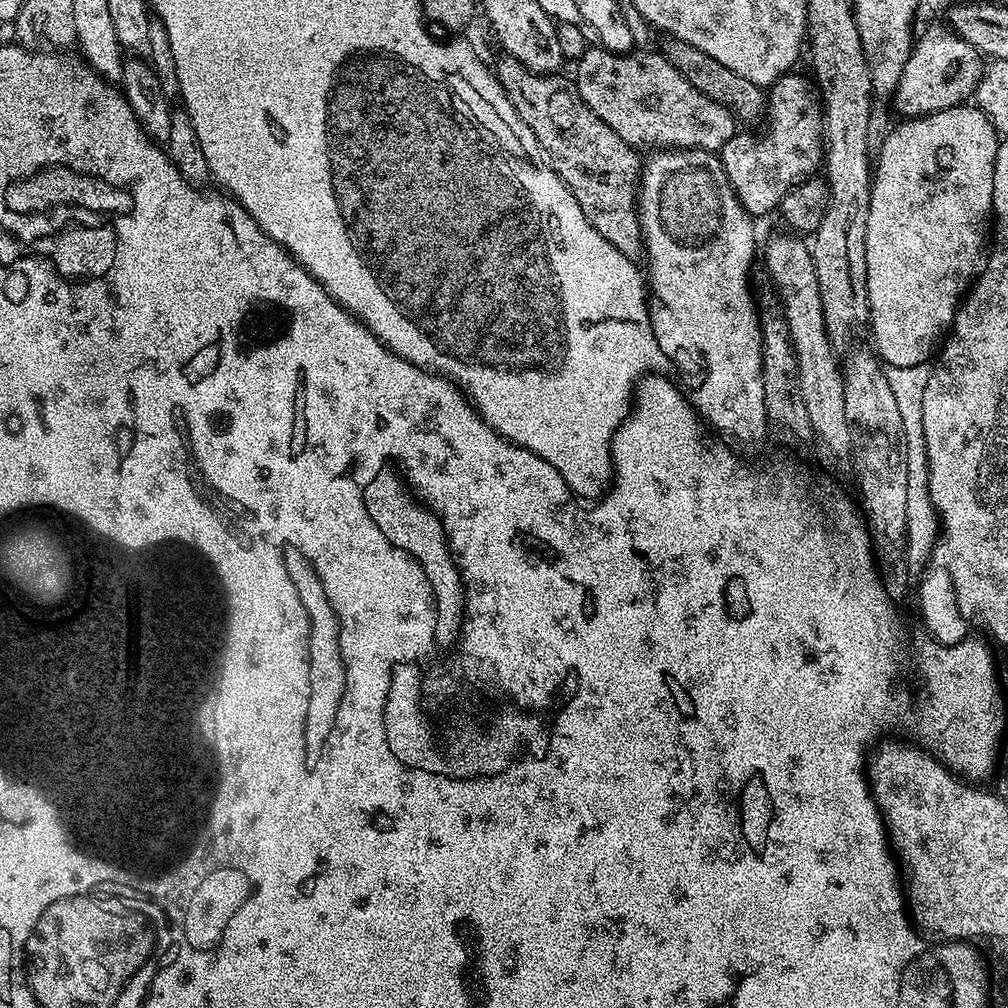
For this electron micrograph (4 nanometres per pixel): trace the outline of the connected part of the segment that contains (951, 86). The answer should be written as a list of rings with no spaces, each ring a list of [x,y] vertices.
[[[941,24],[930,25],[921,36],[919,33],[915,37],[894,97],[895,111],[897,108],[901,117],[929,116],[931,112],[961,107],[973,99],[976,83],[984,74],[986,64],[979,50],[953,32],[951,27]]]

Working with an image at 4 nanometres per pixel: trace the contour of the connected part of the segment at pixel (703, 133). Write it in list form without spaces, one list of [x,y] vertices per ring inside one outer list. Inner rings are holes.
[[[585,47],[580,59],[575,61],[576,84],[574,91],[584,99],[584,105],[610,130],[614,130],[628,145],[647,150],[691,150],[703,148],[705,152],[716,152],[731,136],[737,135],[738,121],[729,108],[706,98],[659,51],[607,52],[604,48]]]

